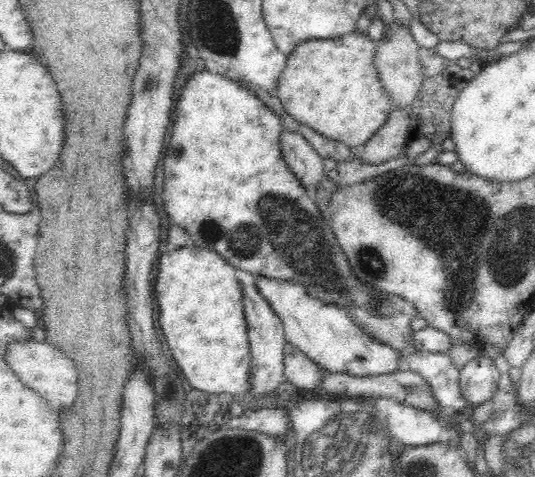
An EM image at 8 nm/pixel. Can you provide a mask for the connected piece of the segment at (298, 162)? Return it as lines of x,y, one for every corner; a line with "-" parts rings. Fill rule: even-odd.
282,127
277,139
288,168
300,178
302,186
312,192
323,174
323,158
299,131

